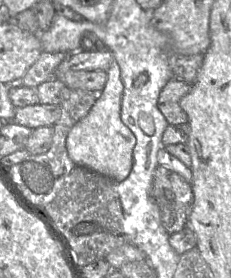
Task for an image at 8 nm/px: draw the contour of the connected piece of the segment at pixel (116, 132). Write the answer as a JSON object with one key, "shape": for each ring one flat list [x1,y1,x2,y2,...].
{"shape":[[115,60,107,70,107,75,104,89,95,91,101,94,91,110,70,129,66,138,66,149,69,158,76,166,83,166,119,183,125,180,132,170,136,137,121,120,124,86,120,67]]}

